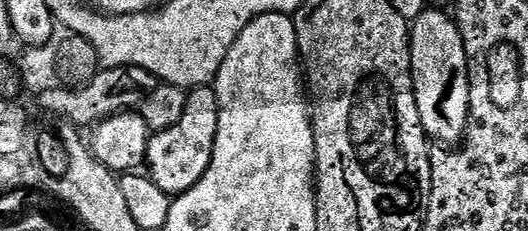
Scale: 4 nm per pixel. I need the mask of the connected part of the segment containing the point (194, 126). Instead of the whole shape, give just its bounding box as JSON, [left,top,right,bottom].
[145,88,220,195]

